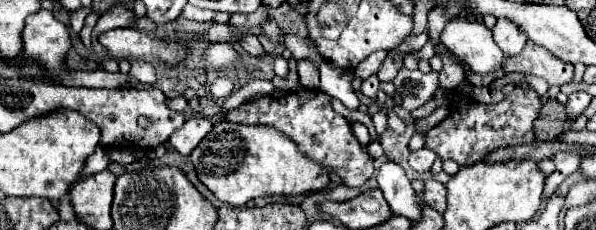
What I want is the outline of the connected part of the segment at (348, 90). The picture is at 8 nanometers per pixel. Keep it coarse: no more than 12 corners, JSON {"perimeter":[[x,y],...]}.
{"perimeter":[[319,65],[323,93],[347,109],[359,107],[351,71]]}

